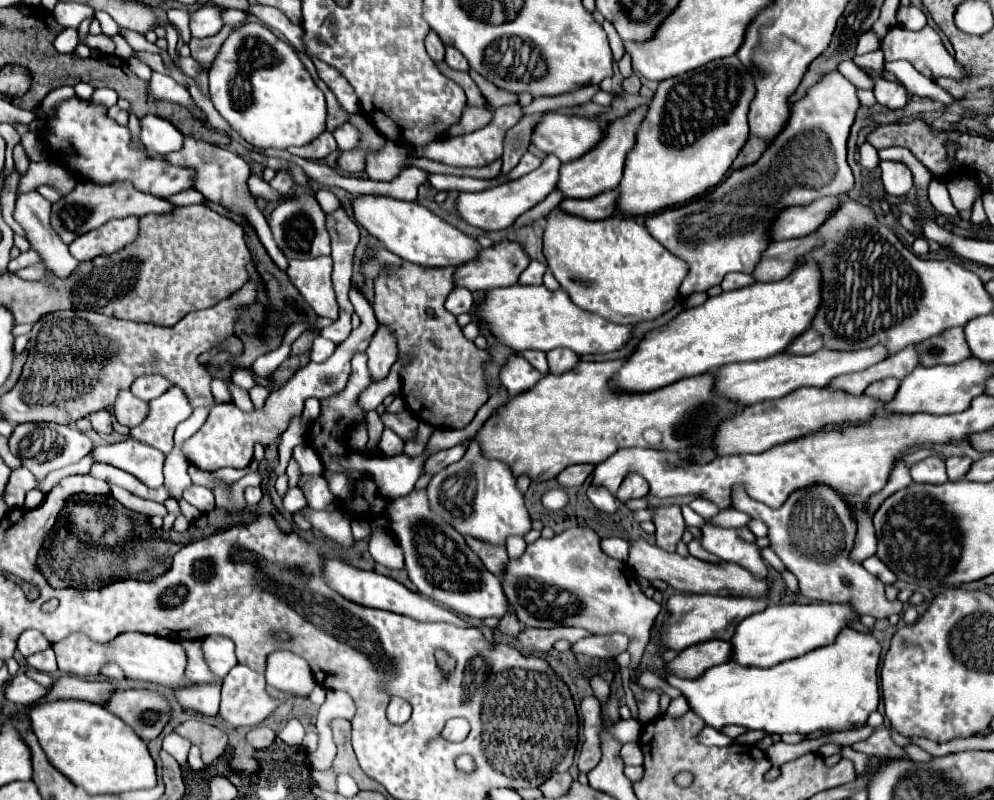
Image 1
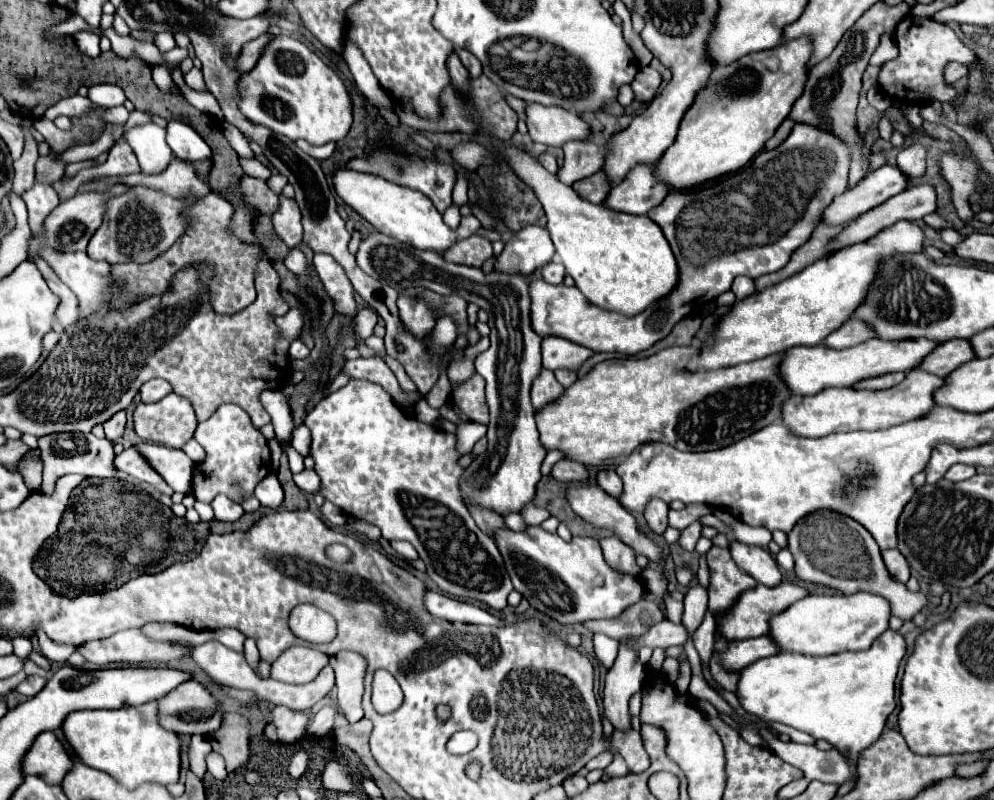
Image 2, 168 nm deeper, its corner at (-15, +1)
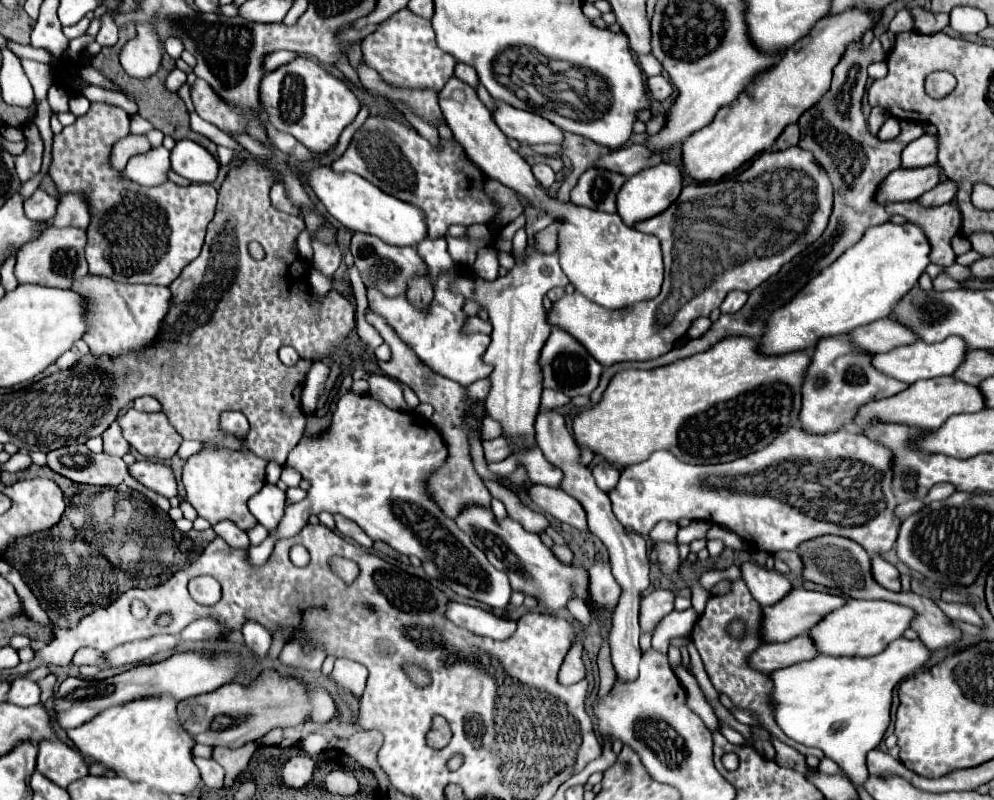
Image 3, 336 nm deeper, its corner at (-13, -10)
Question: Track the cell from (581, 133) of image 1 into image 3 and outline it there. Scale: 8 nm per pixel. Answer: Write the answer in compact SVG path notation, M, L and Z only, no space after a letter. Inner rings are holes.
M500 101L494 111L494 121L506 137L518 139L520 143L526 143L526 145L562 143L564 141L562 129L556 127L554 123L550 123L548 119L544 119L536 113L530 113L530 111L510 107Z

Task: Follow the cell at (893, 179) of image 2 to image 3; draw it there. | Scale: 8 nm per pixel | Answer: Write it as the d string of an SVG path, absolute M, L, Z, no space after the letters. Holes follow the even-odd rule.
M930 165L930 167L922 167L920 169L896 169L892 171L880 185L878 185L878 195L874 199L878 199L880 203L896 203L896 201L914 201L918 199L922 193L930 191L932 187L936 187L940 183L940 167L938 165Z

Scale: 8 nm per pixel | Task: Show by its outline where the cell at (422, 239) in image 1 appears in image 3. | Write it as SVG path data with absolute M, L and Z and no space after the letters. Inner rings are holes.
M318 167L308 173L308 183L324 203L328 213L352 231L370 233L398 247L416 247L422 239L428 237L426 215L418 205L406 203L402 199L396 199L394 195L380 191L376 185L370 185L356 173L334 173L330 167Z

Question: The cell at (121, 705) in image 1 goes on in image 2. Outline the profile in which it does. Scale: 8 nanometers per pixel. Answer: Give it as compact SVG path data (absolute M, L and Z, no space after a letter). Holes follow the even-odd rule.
M196 680L184 682L180 688L176 688L176 692L170 692L168 696L164 696L164 700L158 700L158 706L160 706L160 722L176 734L210 734L216 732L224 722L222 704L208 688L204 688Z

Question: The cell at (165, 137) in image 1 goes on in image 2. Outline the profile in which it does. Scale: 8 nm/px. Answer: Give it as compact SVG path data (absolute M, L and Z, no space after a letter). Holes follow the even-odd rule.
M168 122L168 146L172 148L174 156L186 162L196 162L196 160L210 160L212 150L210 146L200 138L200 134L190 128L184 122Z

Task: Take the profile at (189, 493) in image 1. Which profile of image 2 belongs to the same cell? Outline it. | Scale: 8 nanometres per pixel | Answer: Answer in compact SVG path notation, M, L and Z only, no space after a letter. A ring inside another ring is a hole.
M216 496L216 500L212 502L212 508L214 508L216 520L220 520L220 522L236 522L244 514L242 506L228 500L226 496Z

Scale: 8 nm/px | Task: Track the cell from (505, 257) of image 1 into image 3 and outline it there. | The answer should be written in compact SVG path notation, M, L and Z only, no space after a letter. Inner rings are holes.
M552 223L550 227L546 227L544 231L536 233L534 235L534 247L542 253L550 253L556 249L556 229L558 229L558 223Z

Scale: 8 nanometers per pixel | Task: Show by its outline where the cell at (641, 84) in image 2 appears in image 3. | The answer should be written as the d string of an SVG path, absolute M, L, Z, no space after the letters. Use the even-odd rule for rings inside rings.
M664 75L650 77L646 85L648 85L650 97L656 99L656 101L664 101L664 99L670 97L670 93L672 93L672 85L670 85L670 81L668 81Z

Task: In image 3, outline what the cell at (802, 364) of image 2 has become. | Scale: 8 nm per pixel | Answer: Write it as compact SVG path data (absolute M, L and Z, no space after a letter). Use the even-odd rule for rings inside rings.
M948 337L946 341L932 343L932 345L928 345L924 341L916 341L910 345L900 345L888 353L874 355L872 363L874 363L876 371L882 371L884 375L890 375L890 377L910 385L918 379L934 379L934 377L942 377L942 375L952 375L956 371L956 367L962 363L966 351L968 351L968 347L960 337Z

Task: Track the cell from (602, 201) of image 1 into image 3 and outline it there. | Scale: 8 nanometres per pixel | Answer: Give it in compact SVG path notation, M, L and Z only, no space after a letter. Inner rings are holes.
M658 163L656 167L648 167L632 175L618 193L618 215L626 225L636 225L640 221L646 221L658 213L662 213L670 203L680 195L682 189L682 173L676 165Z

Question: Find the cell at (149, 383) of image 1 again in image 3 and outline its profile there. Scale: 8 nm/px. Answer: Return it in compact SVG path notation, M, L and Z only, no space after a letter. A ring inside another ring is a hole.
M138 397L136 401L134 401L134 409L138 409L138 411L148 411L148 413L154 413L154 411L160 411L160 403L158 403L158 399L154 399L154 397Z

